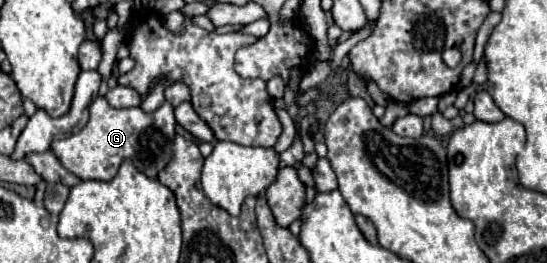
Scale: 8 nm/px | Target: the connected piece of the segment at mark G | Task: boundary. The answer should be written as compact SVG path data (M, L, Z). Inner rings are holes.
M97 97L91 103L89 123L71 137L55 139L51 143L51 149L63 167L83 181L111 181L123 161L133 161L135 169L141 169L141 173L145 173L149 179L157 179L159 171L165 169L165 165L169 165L173 159L175 125L173 105L167 101L159 109L147 113L141 107L115 109L105 101L105 97Z

